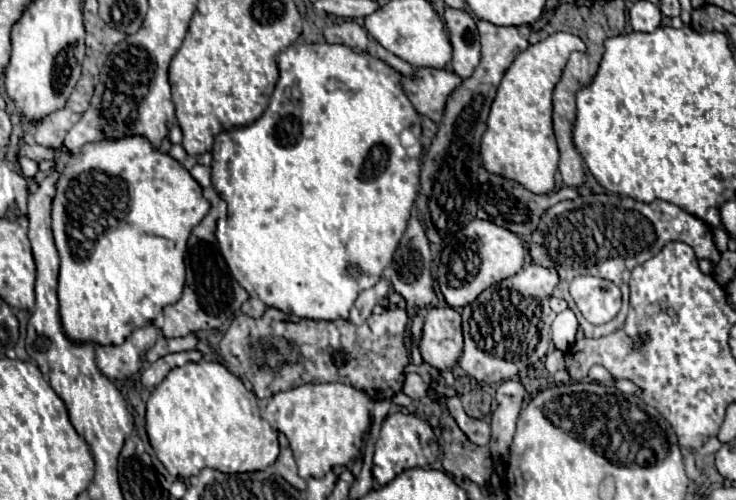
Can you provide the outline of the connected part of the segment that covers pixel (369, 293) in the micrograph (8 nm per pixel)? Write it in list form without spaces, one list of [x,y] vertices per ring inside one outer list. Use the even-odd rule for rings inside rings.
[[[379,280],[373,288],[363,290],[363,292],[359,294],[359,298],[355,300],[353,308],[351,308],[349,322],[353,322],[355,326],[361,326],[361,324],[369,318],[373,306],[375,306],[381,298],[385,298],[387,290],[389,290],[389,282],[387,282],[387,280]]]

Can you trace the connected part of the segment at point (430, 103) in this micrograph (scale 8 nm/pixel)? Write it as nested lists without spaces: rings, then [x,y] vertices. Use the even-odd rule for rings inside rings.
[[[415,68],[415,76],[401,76],[401,84],[415,110],[439,122],[445,102],[461,84],[461,78],[445,68]]]

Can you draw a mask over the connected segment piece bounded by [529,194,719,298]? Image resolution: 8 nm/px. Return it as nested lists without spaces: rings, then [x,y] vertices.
[[[585,194],[585,196],[577,196],[575,200],[563,200],[545,210],[537,230],[531,236],[529,254],[535,264],[557,270],[557,274],[561,278],[557,288],[569,288],[569,284],[575,276],[589,274],[589,276],[599,276],[599,278],[611,280],[613,284],[619,286],[619,290],[623,292],[623,298],[629,298],[629,274],[631,274],[633,266],[649,260],[653,254],[657,254],[657,250],[661,250],[661,246],[665,246],[665,242],[671,242],[671,240],[689,242],[689,246],[693,246],[697,258],[709,258],[713,264],[719,262],[719,250],[713,244],[711,226],[705,224],[703,220],[699,220],[697,216],[681,210],[679,206],[673,206],[663,200],[643,204],[633,198],[625,198],[625,196],[617,196],[617,194]]]

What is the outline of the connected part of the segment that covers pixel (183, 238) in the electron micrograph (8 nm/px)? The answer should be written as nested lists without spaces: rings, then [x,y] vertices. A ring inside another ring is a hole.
[[[123,136],[85,144],[61,170],[53,198],[53,236],[61,256],[59,306],[61,322],[73,338],[117,344],[137,326],[177,302],[185,284],[185,250],[191,230],[209,212],[201,186],[175,158],[159,152],[145,136]]]

